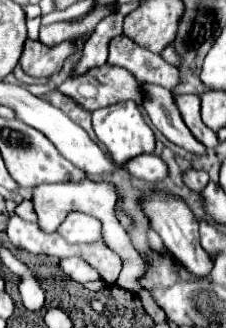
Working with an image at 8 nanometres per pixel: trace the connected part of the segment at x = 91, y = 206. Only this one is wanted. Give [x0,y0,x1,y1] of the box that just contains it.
[33,179,145,293]

